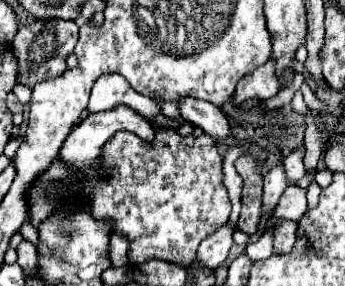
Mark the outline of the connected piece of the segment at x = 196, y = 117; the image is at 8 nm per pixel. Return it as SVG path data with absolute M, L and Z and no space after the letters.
M183 98L179 102L181 108L181 116L185 122L201 128L205 134L213 136L217 144L223 144L229 134L231 128L223 116L223 112L217 106L211 106L209 102L203 100L195 100L195 98Z

